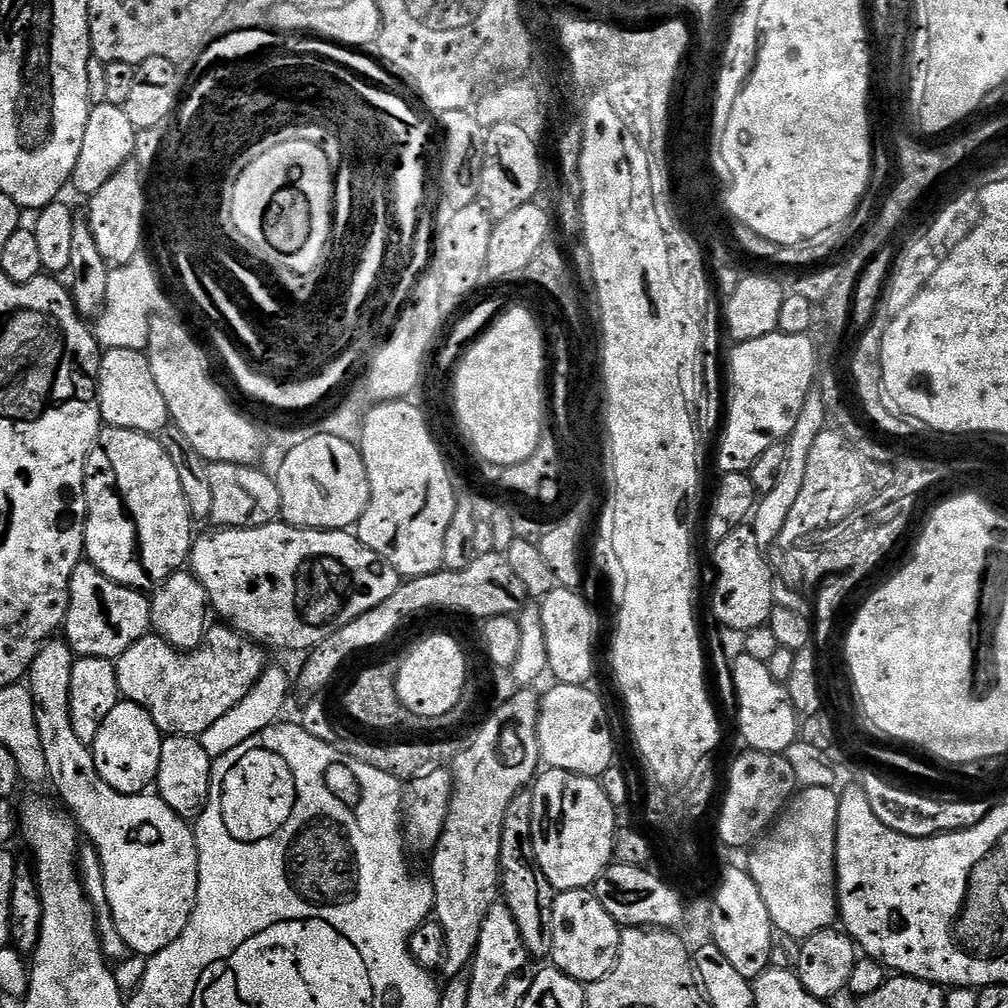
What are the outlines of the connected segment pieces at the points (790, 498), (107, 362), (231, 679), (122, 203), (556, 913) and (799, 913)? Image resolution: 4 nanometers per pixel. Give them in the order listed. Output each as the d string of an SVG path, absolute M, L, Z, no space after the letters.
M814 388L806 396L806 403L802 406L801 417L798 418L798 423L789 436L787 462L778 477L777 484L772 488L771 492L759 499L753 511L751 525L757 535L760 548L766 550L770 548L770 545L773 544L774 546L777 543L782 527L786 524L786 518L789 517L790 509L794 506L797 497L799 497L799 491L802 490L810 449L814 446L814 441L818 438L818 434L825 431L826 427L823 396L818 388Z
M107 349L100 357L98 395L100 419L109 428L158 434L163 428L169 427L170 417L166 398L162 398L158 382L154 382L154 374L144 352Z
M231 626L219 627L209 627L204 634L204 641L186 653L170 647L158 634L149 634L134 642L134 646L130 646L130 650L126 650L115 661L121 697L145 708L164 736L200 737L206 730L210 730L210 726L214 726L214 722L218 722L218 718L222 718L222 714L234 710L234 706L238 706L238 702L250 694L264 672L265 649L255 640L240 635Z
M135 159L126 161L102 186L102 190L95 192L87 201L88 225L94 234L94 242L102 253L102 258L109 265L119 266L130 262L136 256L141 255L140 239L144 236L144 208L146 212L146 176L140 173Z
M579 888L559 893L552 902L551 963L570 978L587 986L600 980L616 965L622 928L606 912L592 890Z
M800 788L798 795L789 803L786 815L759 841L755 849L757 852L746 863L748 875L758 886L762 902L766 902L773 929L795 942L803 942L809 936L829 931L838 920L840 903L836 897L836 831L839 805L840 798L831 788Z

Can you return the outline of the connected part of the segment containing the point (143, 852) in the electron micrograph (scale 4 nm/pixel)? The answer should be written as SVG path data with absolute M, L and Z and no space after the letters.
M53 638L40 649L40 653L34 658L26 677L26 684L31 691L32 701L34 702L34 718L38 722L38 735L42 740L43 753L46 754L46 766L49 767L48 779L51 786L56 787L57 794L64 799L62 801L63 807L70 813L77 829L83 835L85 832L86 840L93 843L97 848L101 858L102 874L105 876L106 898L109 899L110 910L113 912L114 924L117 926L119 934L132 954L150 958L154 954L166 950L166 946L170 946L170 942L174 942L174 938L178 938L178 934L182 934L182 930L186 930L186 926L190 922L190 914L196 905L198 874L200 873L198 870L198 854L200 851L196 848L196 834L190 827L189 821L183 820L178 814L174 814L174 810L170 810L170 806L166 806L166 802L161 800L159 795L127 796L111 788L102 778L102 774L98 774L98 770L92 764L91 747L79 740L78 734L74 734L74 722L70 722L70 674L72 673L73 663L74 653L72 649L68 647L63 639Z

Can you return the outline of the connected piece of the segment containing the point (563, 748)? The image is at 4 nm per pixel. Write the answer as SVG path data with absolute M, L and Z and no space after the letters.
M556 684L548 693L543 693L538 742L540 759L547 767L598 778L607 768L613 767L612 755L616 752L616 744L612 741L608 712L590 689L582 684Z

